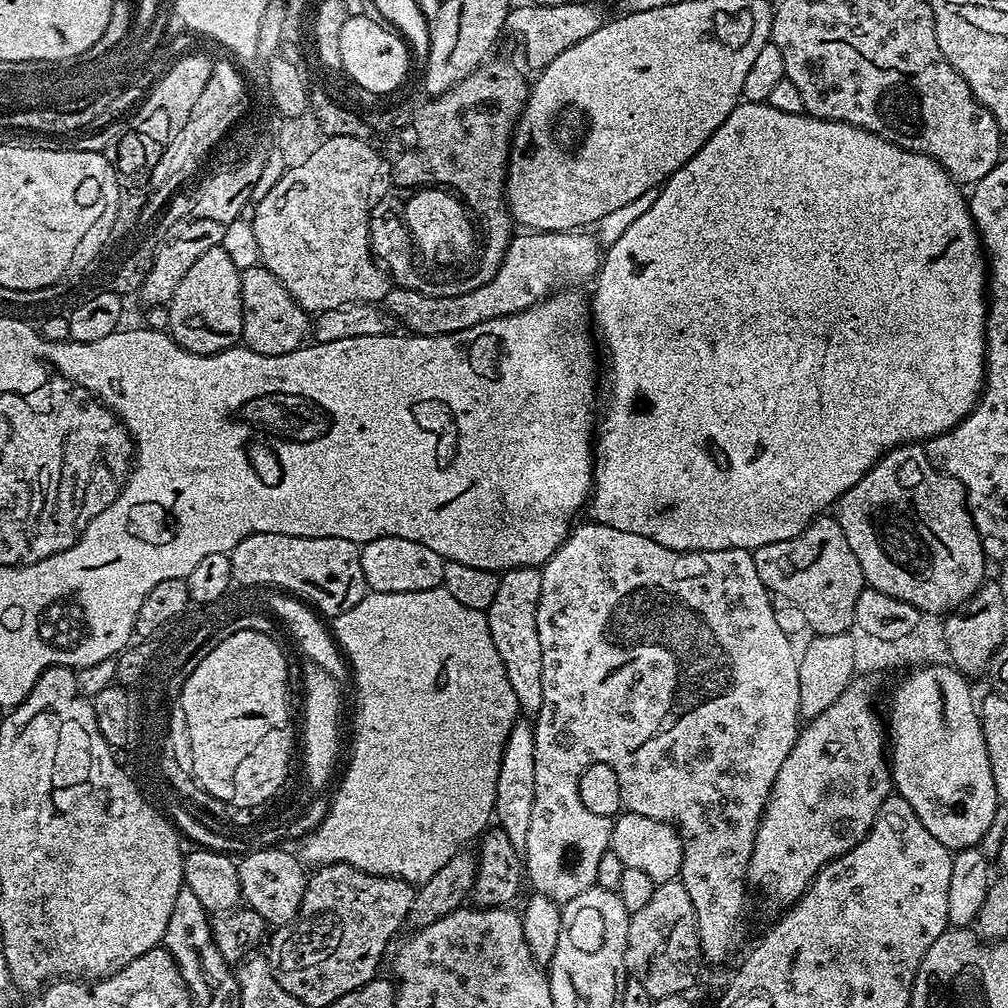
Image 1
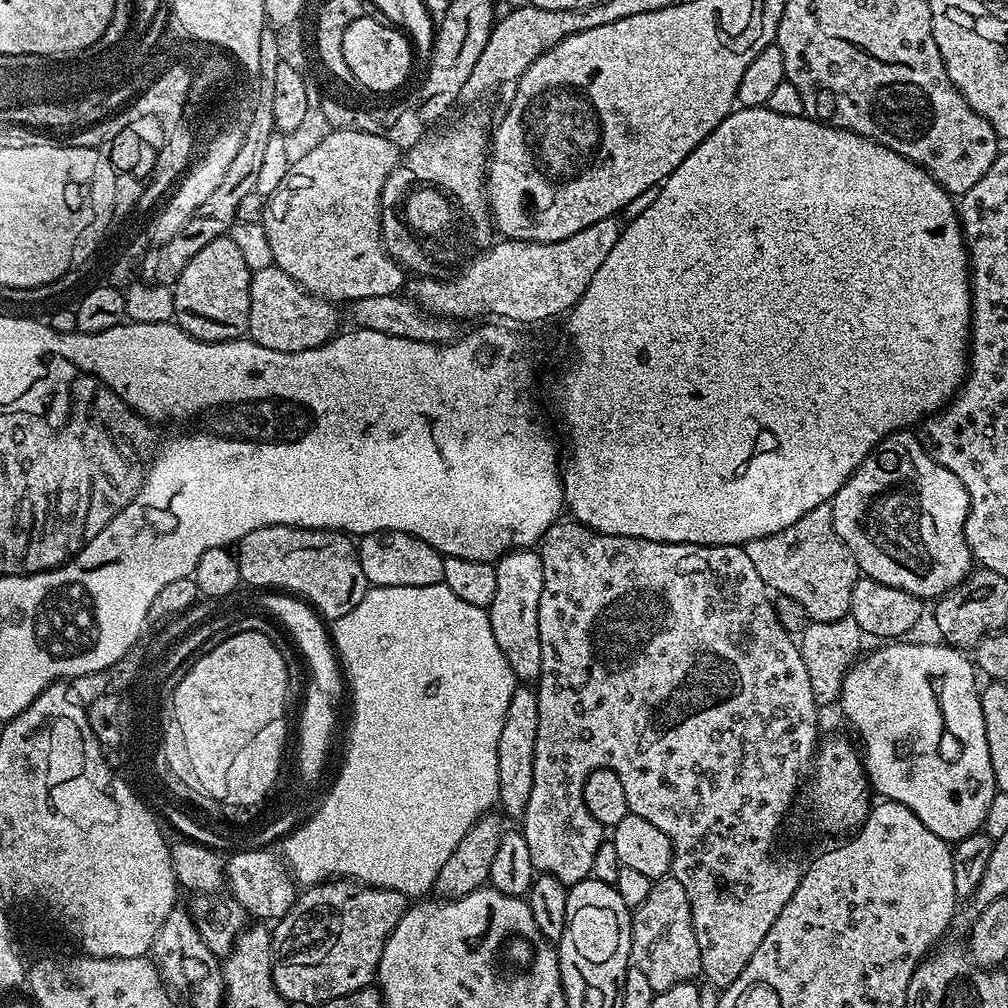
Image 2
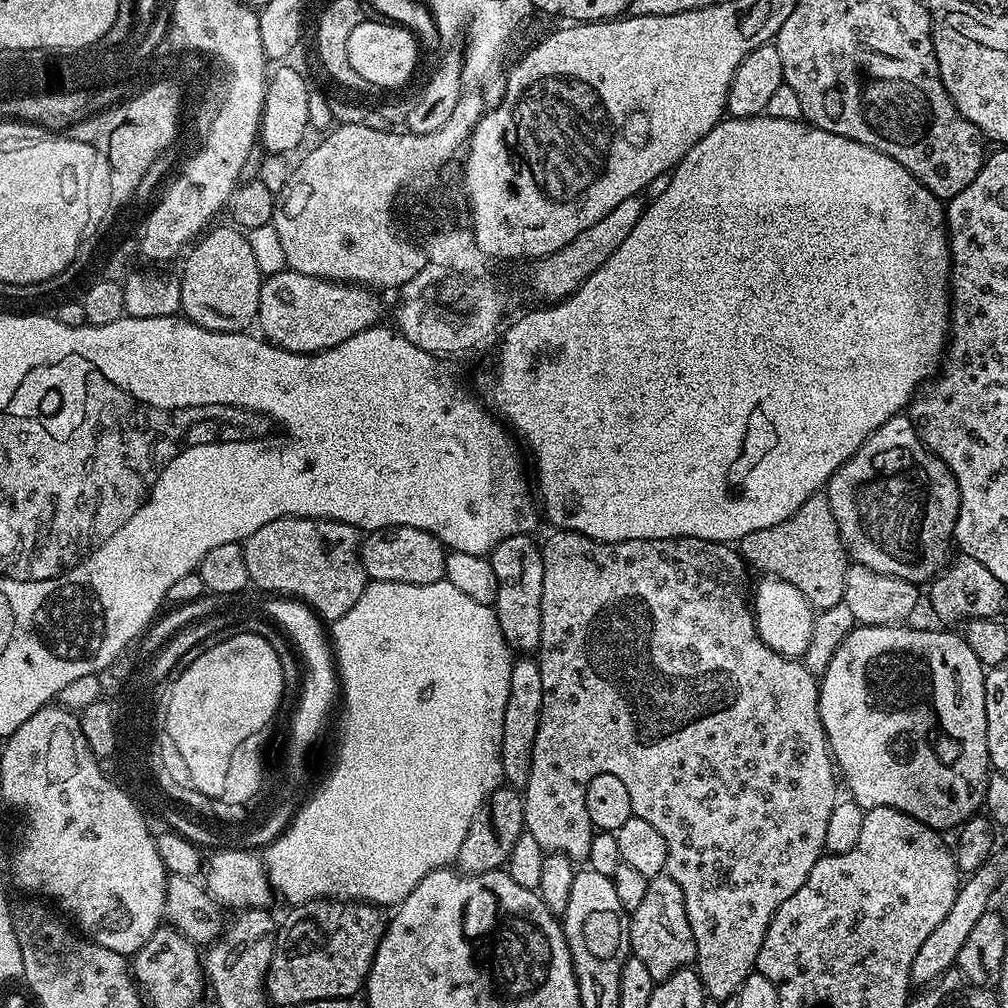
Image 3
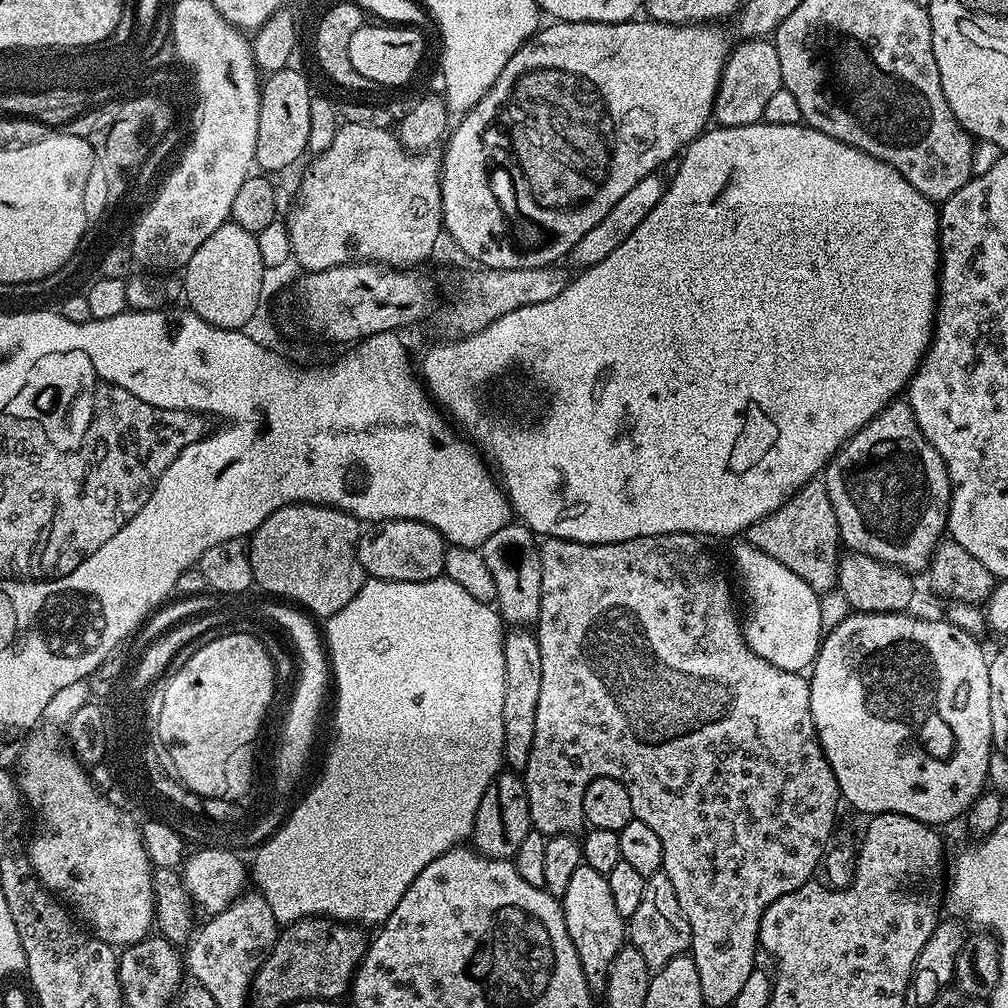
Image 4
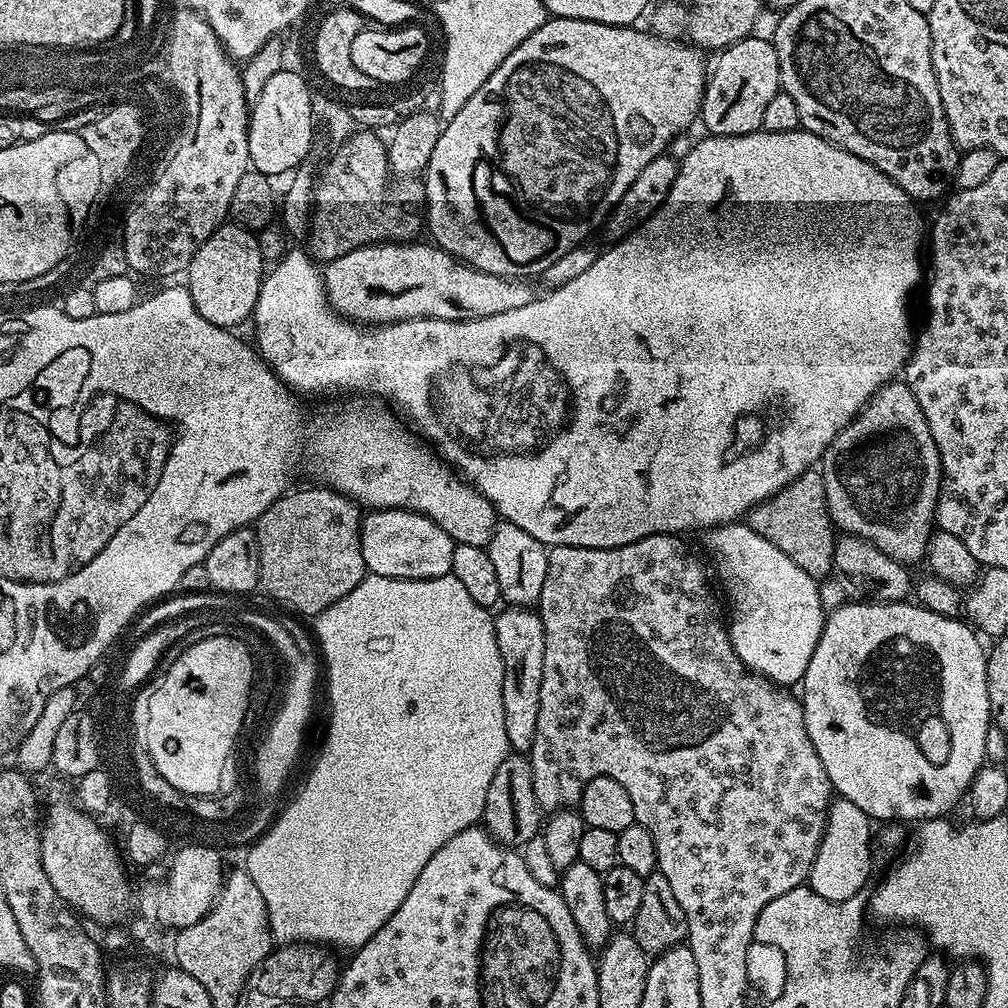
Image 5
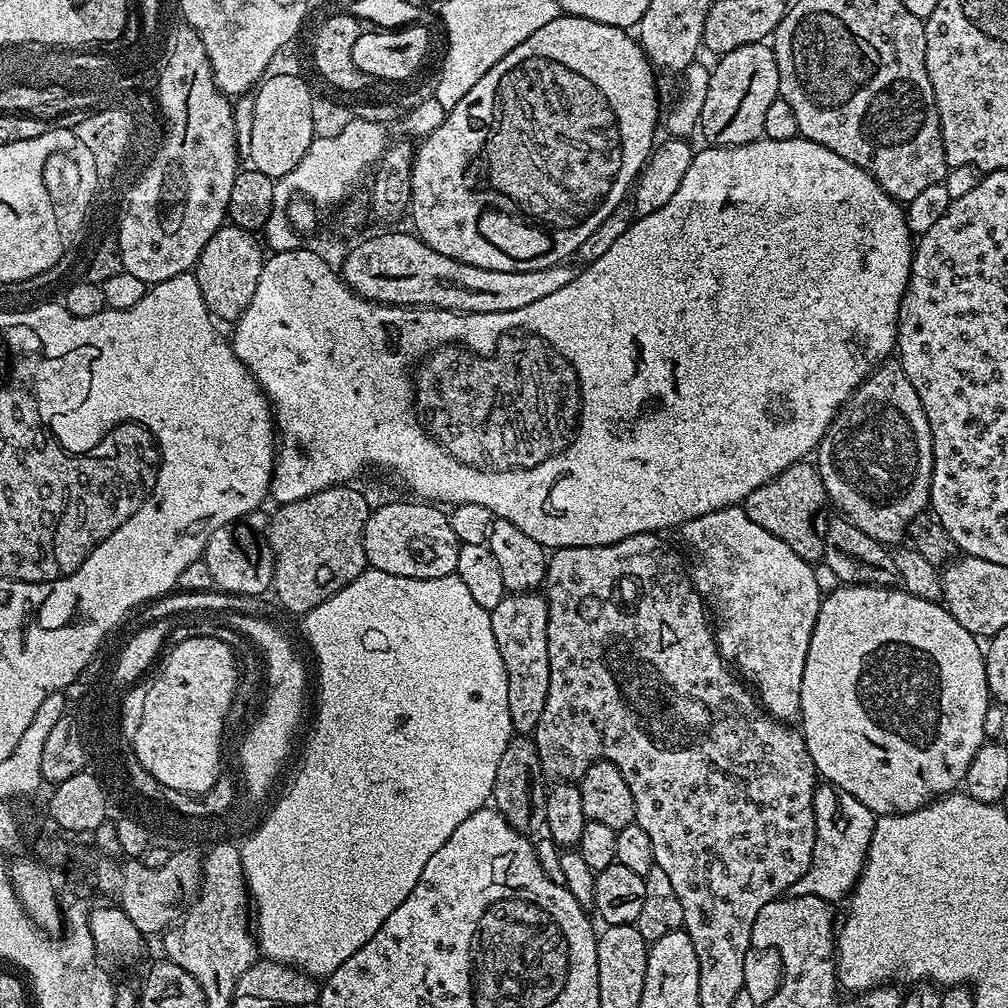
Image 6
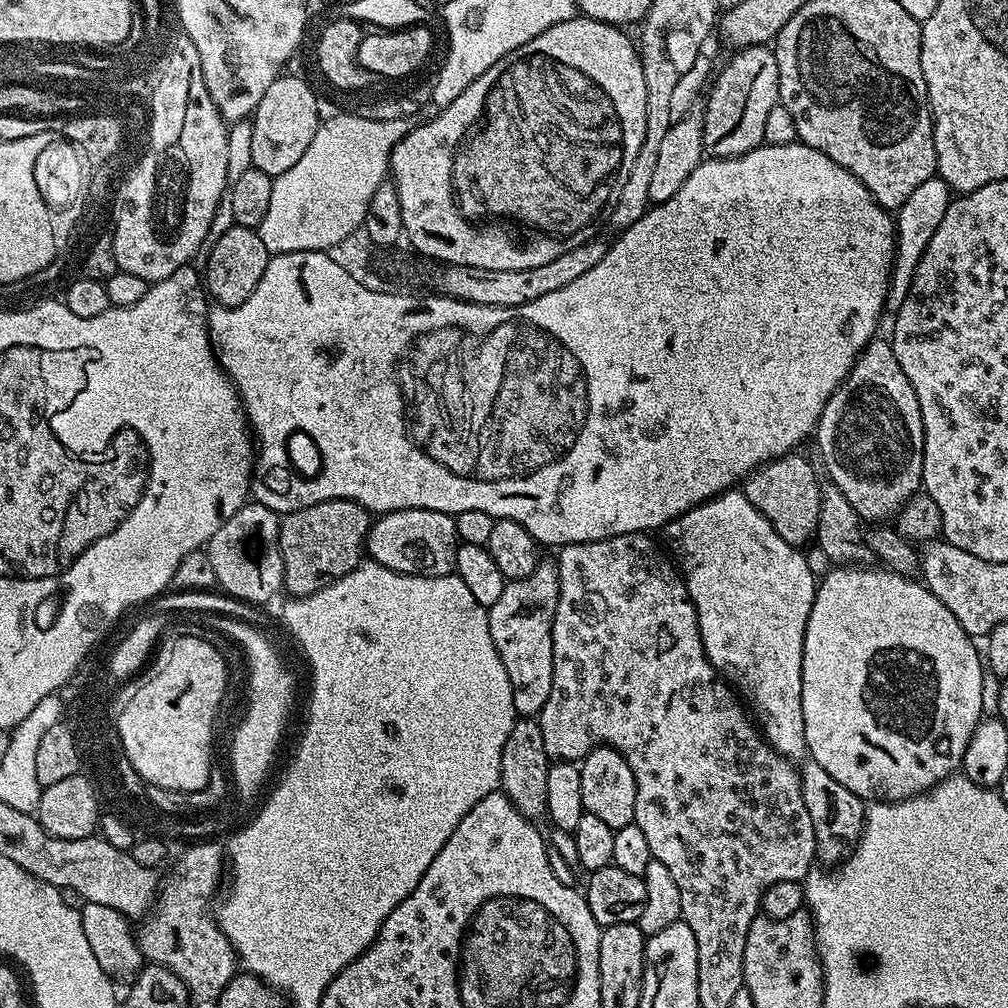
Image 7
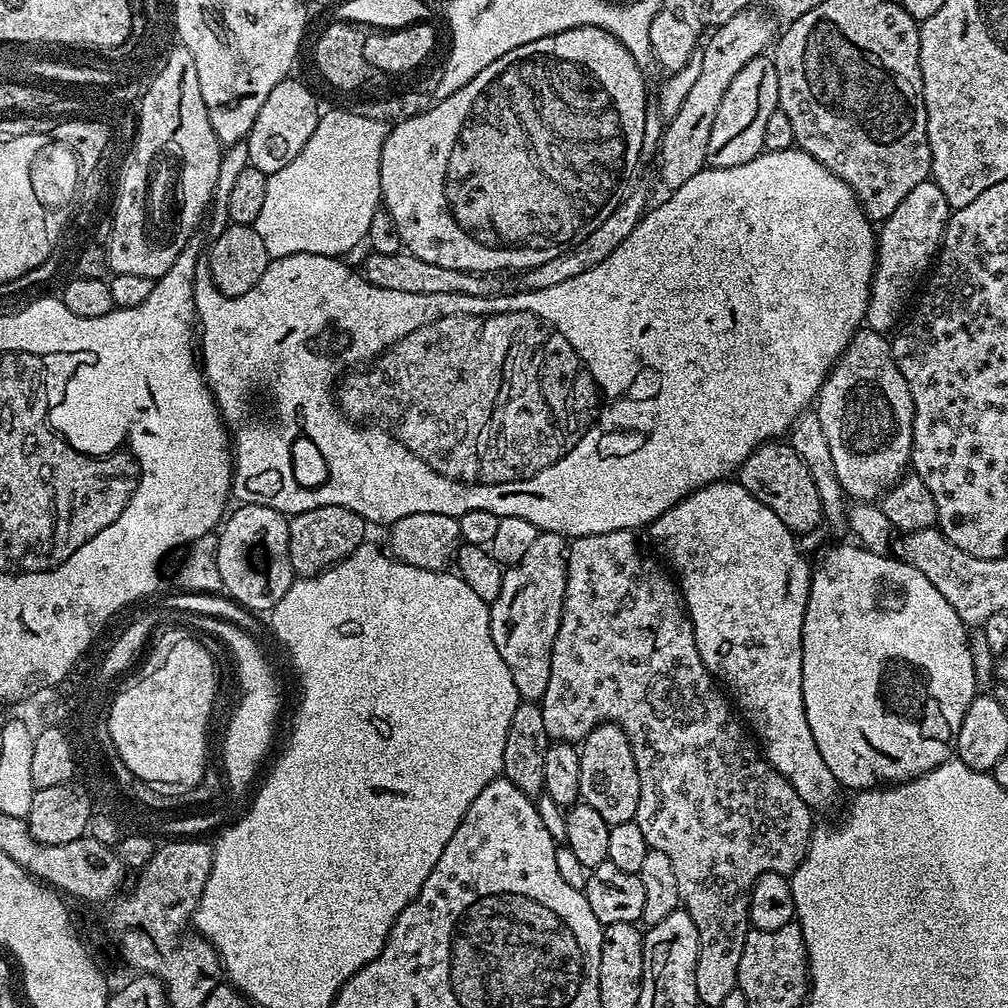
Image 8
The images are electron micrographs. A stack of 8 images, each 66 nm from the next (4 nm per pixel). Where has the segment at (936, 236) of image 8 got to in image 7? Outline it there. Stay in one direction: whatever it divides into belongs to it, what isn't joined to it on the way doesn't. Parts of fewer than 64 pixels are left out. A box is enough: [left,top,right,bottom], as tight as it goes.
[887,175,950,310]

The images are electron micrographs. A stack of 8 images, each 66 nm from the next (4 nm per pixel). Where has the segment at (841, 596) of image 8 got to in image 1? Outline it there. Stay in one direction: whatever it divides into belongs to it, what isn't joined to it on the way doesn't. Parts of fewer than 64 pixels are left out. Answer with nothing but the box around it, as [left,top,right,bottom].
[890,663,998,850]

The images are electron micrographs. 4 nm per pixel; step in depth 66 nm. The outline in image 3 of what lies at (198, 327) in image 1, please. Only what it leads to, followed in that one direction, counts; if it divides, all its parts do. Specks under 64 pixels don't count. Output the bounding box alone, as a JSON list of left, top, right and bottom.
[178,226,262,333]

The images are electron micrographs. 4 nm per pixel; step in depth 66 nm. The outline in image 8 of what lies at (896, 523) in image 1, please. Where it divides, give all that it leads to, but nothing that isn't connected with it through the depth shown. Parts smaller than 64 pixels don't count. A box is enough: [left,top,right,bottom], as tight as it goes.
[814,326,914,501]

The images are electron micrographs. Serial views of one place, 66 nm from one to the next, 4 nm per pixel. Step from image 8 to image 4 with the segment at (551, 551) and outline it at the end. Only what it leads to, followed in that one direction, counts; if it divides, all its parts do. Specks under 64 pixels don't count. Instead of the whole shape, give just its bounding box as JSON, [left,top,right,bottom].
[502,626,542,770]

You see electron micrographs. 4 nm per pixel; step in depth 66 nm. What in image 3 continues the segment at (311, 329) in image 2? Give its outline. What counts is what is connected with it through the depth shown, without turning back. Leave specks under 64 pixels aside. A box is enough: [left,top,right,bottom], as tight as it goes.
[256,270,381,352]

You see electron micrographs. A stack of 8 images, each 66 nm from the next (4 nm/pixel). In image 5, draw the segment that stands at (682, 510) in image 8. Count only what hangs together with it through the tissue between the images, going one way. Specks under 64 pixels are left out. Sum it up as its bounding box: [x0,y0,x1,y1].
[703,522,873,902]

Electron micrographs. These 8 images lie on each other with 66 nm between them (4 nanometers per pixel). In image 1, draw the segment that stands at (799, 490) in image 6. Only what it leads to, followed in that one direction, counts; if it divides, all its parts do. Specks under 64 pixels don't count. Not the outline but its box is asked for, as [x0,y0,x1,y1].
[752,515,866,635]

